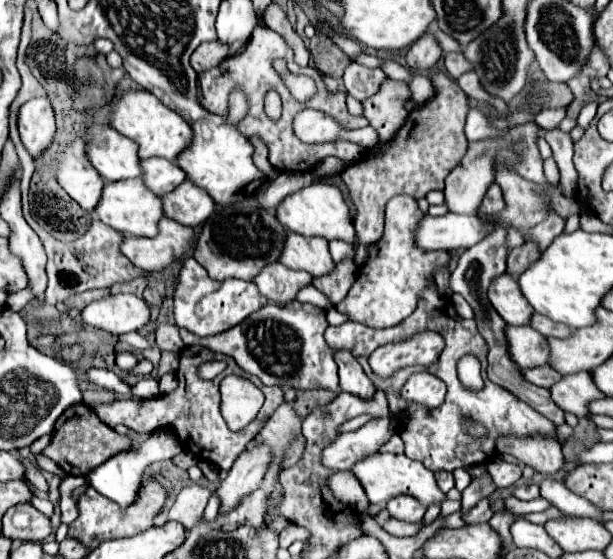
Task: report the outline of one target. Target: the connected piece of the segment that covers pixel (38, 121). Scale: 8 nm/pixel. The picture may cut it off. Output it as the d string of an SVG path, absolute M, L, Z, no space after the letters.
M32 98L20 108L18 130L24 148L34 160L50 148L56 136L56 122L46 98Z

